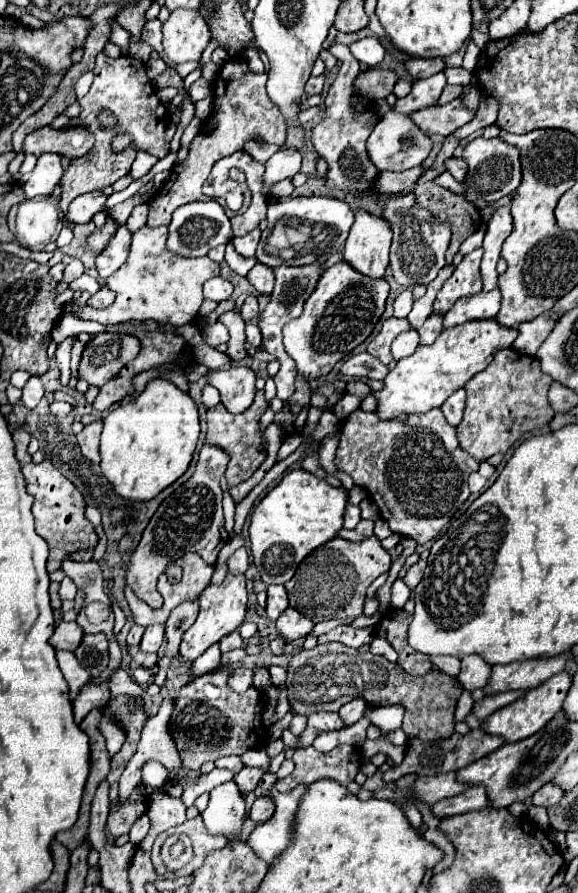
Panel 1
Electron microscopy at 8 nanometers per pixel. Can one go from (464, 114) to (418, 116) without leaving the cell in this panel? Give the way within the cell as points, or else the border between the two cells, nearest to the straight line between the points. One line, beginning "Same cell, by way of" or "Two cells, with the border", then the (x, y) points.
Same cell, by way of (441, 113)

